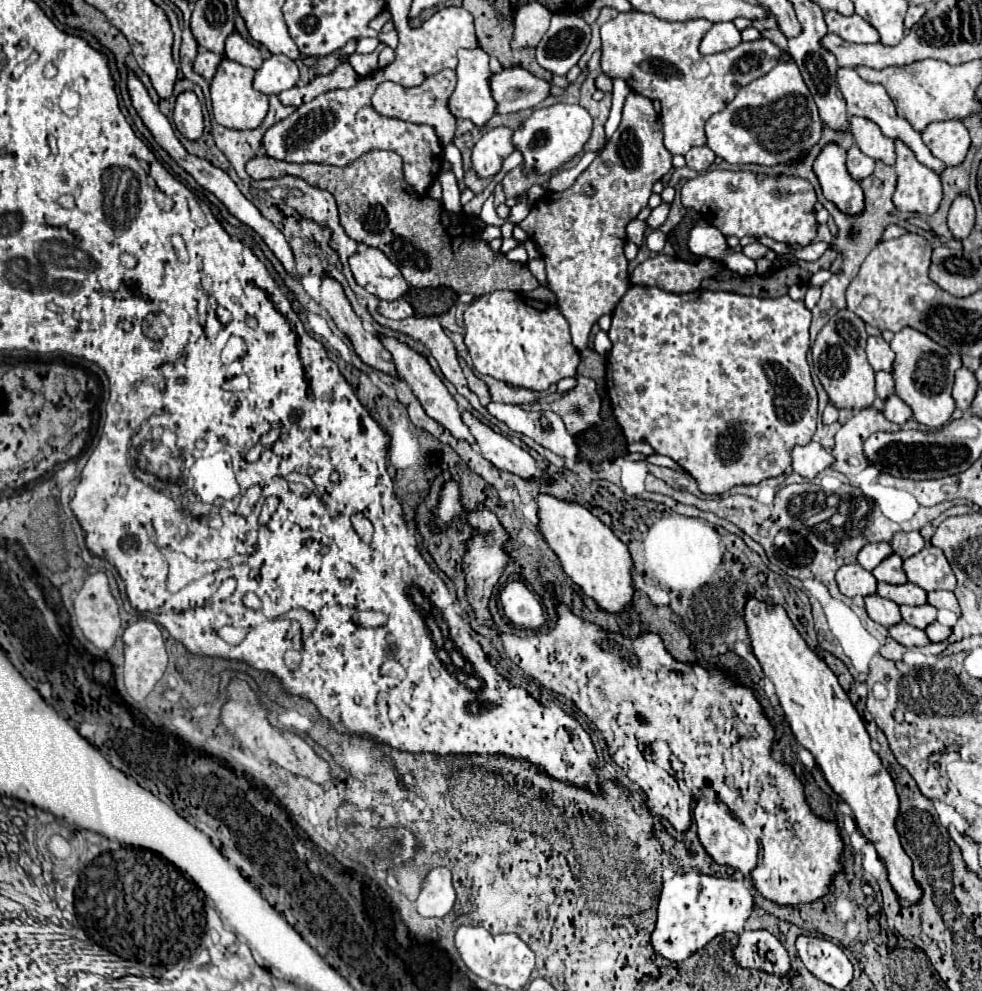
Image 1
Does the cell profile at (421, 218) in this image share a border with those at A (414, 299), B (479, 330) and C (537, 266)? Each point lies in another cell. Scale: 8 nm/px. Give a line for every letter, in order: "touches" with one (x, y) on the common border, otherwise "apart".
A: touches (435, 286)
B: touches (501, 289)
C: touches (532, 273)

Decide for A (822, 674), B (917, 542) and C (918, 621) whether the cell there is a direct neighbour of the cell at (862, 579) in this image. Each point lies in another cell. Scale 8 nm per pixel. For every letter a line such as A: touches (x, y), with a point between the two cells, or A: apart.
A: apart
B: apart
C: apart

